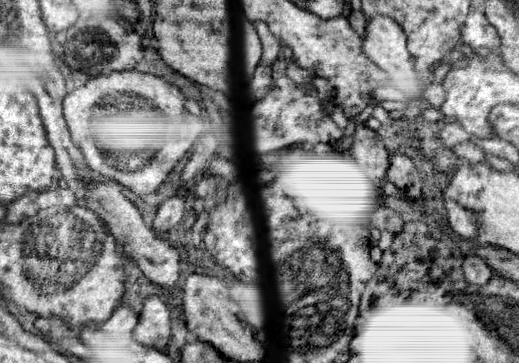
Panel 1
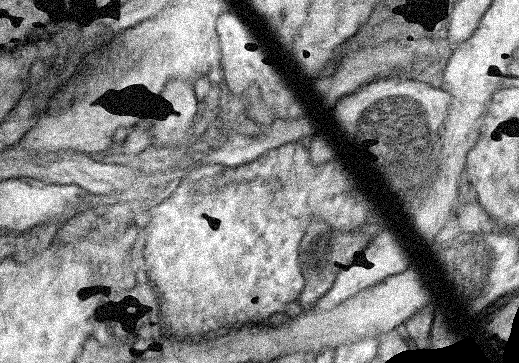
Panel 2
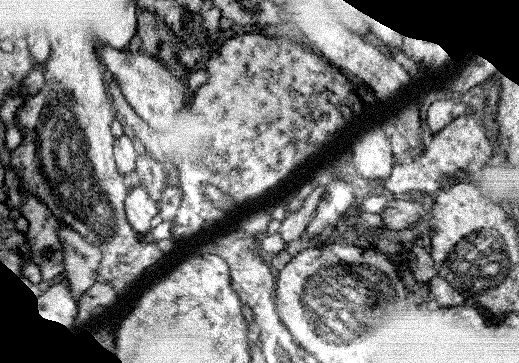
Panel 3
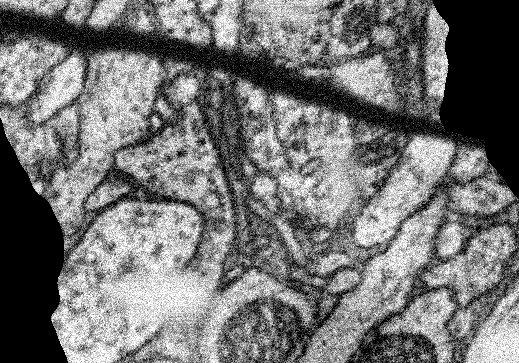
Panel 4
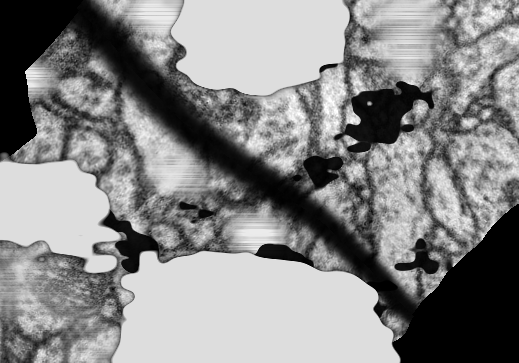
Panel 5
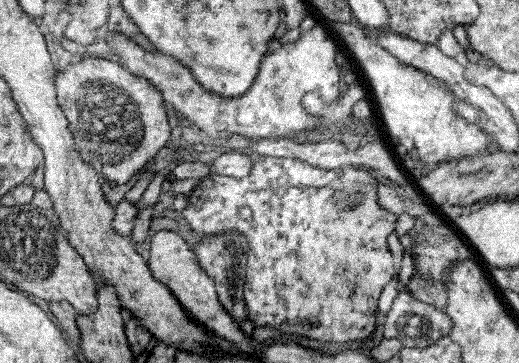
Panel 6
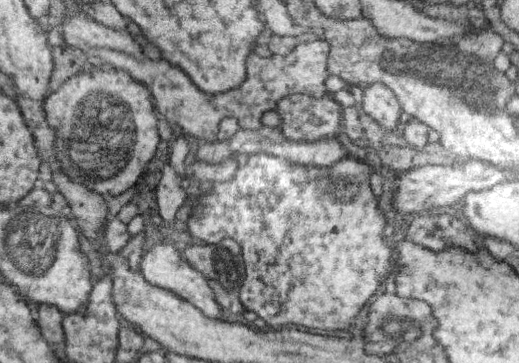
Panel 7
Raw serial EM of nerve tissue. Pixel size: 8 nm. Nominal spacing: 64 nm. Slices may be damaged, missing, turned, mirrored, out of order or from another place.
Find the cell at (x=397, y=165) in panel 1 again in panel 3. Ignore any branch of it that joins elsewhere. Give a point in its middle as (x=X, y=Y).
(x=124, y=152)

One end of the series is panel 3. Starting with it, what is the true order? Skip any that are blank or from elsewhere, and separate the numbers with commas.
3, 7, 2, 6, 4, 5, 1

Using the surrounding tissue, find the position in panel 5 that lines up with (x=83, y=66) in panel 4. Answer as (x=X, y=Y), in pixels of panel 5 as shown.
(x=441, y=198)

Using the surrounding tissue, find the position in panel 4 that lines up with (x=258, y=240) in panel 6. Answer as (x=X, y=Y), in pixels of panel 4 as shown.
(x=335, y=141)

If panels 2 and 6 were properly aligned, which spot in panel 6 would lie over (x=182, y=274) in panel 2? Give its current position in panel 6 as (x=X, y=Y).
(x=353, y=277)

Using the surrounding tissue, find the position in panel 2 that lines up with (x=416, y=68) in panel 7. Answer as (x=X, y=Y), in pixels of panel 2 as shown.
(x=137, y=56)

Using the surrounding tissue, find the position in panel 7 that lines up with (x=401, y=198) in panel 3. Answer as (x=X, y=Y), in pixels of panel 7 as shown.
(x=114, y=252)

